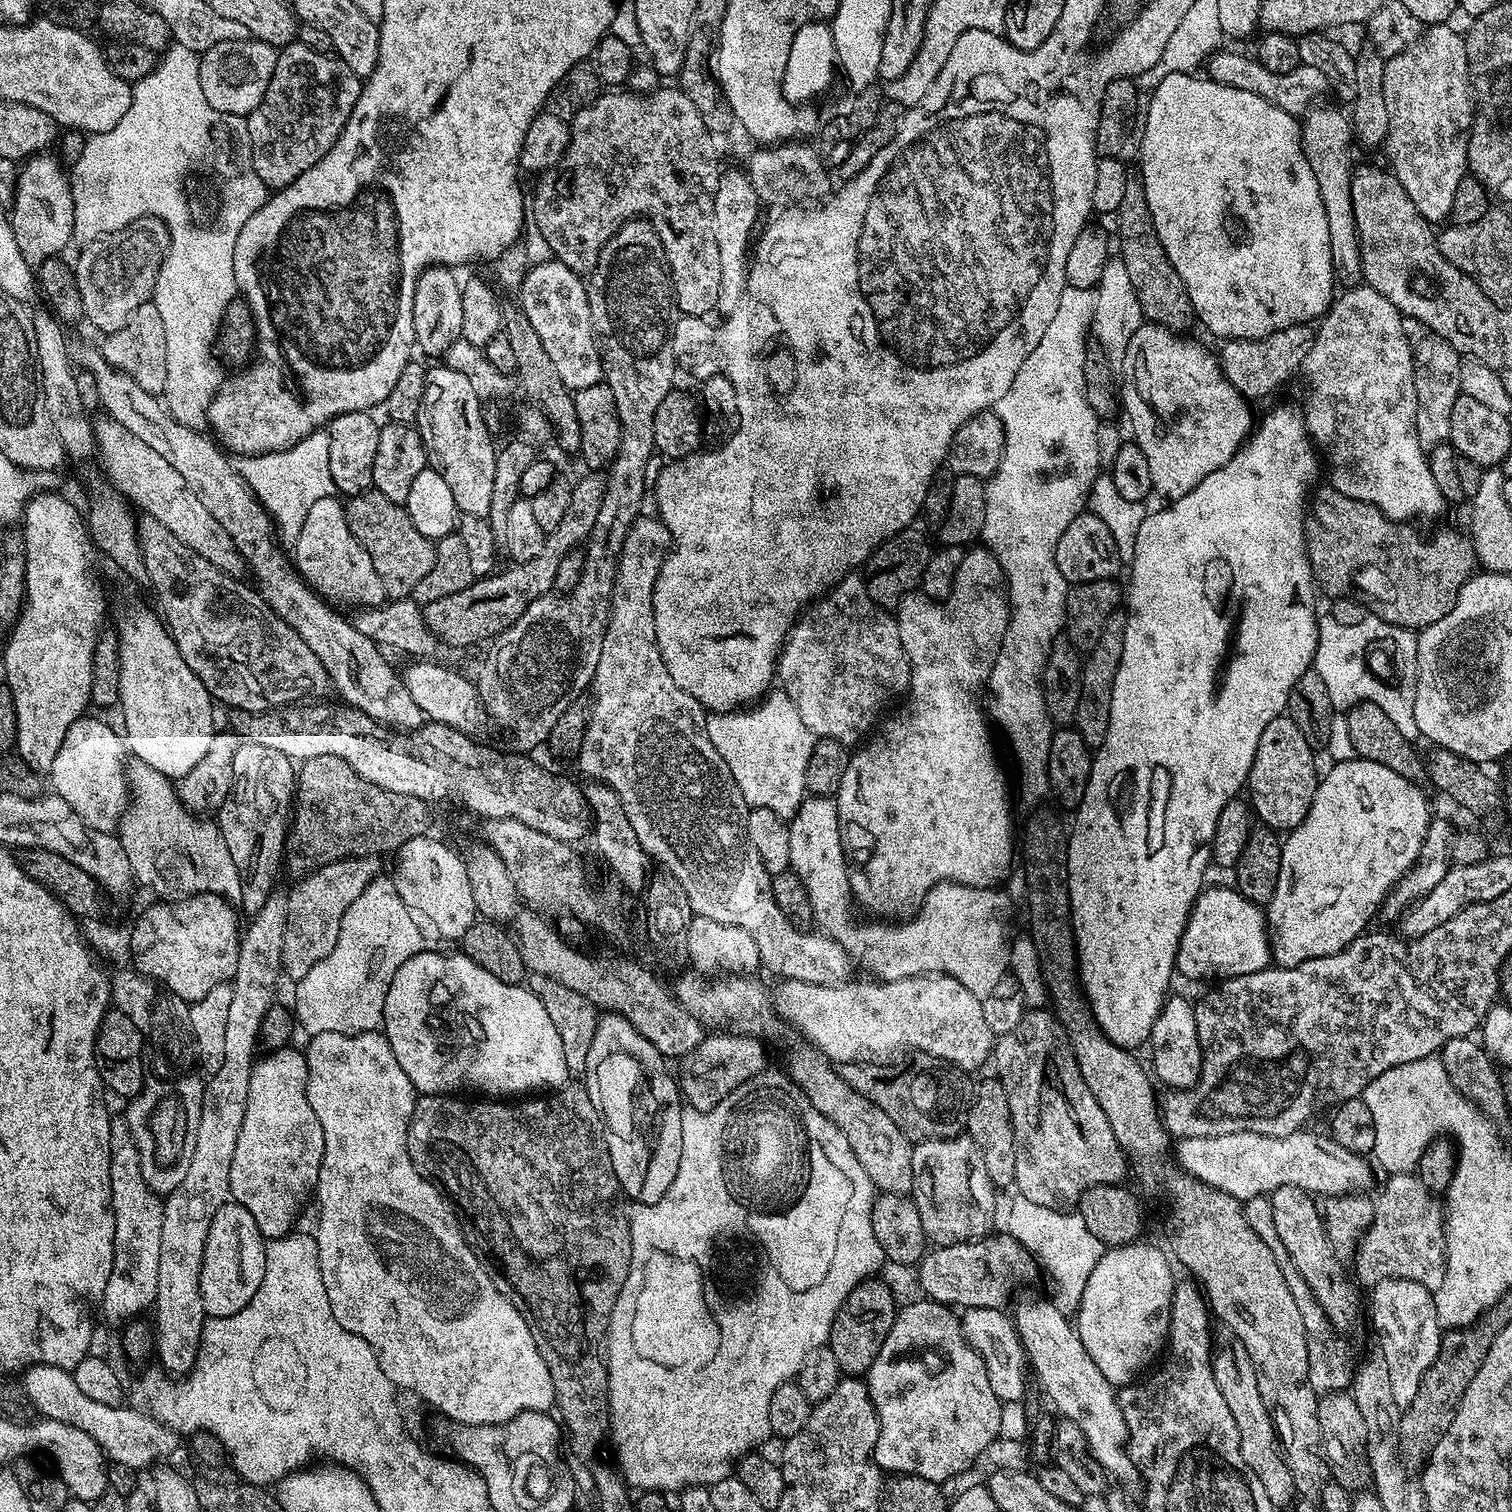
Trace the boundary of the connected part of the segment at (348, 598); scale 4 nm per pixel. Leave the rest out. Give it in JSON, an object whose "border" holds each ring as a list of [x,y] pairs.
{"border":[[[335,495],[318,498],[318,502],[310,506],[306,520],[302,522],[294,551],[295,571],[321,597],[329,601],[341,600],[342,603],[352,604],[356,608],[373,608],[375,604],[384,603],[386,597],[382,590],[382,578],[378,578],[374,562],[370,562],[370,554],[366,554],[358,538],[350,534],[344,518],[344,504]]]}

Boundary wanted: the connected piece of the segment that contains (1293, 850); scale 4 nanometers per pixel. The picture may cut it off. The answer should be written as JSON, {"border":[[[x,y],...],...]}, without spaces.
{"border":[[[1355,758],[1353,760],[1337,760],[1331,765],[1328,773],[1319,777],[1314,802],[1306,814],[1306,818],[1297,828],[1291,829],[1283,837],[1280,849],[1282,850],[1282,866],[1278,870],[1278,890],[1274,890],[1274,898],[1266,905],[1270,939],[1272,941],[1272,959],[1279,967],[1289,968],[1298,966],[1310,958],[1333,956],[1341,952],[1350,942],[1354,942],[1369,927],[1372,915],[1379,913],[1384,906],[1384,900],[1392,891],[1393,886],[1412,869],[1418,854],[1424,845],[1428,824],[1434,818],[1434,812],[1428,809],[1428,800],[1424,797],[1421,785],[1415,780],[1402,778],[1390,766]]]}

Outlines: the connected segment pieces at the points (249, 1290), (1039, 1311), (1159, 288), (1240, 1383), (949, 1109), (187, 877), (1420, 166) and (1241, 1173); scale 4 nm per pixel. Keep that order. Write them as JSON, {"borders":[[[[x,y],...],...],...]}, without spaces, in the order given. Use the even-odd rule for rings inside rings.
{"borders":[[[[229,1200],[218,1208],[210,1224],[210,1231],[203,1246],[202,1273],[199,1279],[201,1287],[202,1306],[205,1315],[214,1317],[233,1317],[239,1310],[244,1309],[254,1298],[258,1286],[262,1284],[267,1262],[267,1243],[258,1224],[251,1217],[250,1210],[246,1210],[240,1203]]],[[[1051,1299],[1044,1300],[1024,1300],[1017,1306],[1014,1311],[1014,1323],[1016,1325],[1016,1333],[1020,1335],[1020,1341],[1024,1347],[1024,1355],[1027,1363],[1036,1371],[1036,1376],[1040,1379],[1040,1386],[1048,1395],[1048,1400],[1054,1407],[1060,1411],[1059,1415],[1065,1420],[1075,1422],[1082,1434],[1086,1434],[1086,1442],[1090,1446],[1092,1456],[1100,1465],[1104,1467],[1104,1471],[1111,1477],[1116,1476],[1121,1485],[1128,1484],[1139,1485],[1141,1483],[1140,1472],[1136,1469],[1136,1463],[1128,1456],[1128,1427],[1126,1426],[1126,1418],[1122,1418],[1122,1410],[1116,1401],[1117,1389],[1102,1374],[1102,1370],[1098,1370],[1098,1366],[1094,1366],[1094,1358],[1090,1358],[1090,1354],[1086,1354],[1086,1346],[1082,1346],[1082,1338],[1075,1330],[1073,1321],[1057,1310],[1051,1302]]],[[[1136,178],[1129,179],[1125,197],[1122,198],[1118,211],[1119,236],[1118,258],[1130,273],[1130,286],[1134,286],[1134,294],[1142,306],[1145,321],[1161,324],[1171,328],[1173,332],[1183,333],[1184,328],[1194,324],[1192,303],[1186,294],[1182,278],[1178,278],[1178,270],[1170,266],[1166,250],[1162,250],[1162,242],[1158,242],[1158,234],[1154,230],[1150,210],[1146,206],[1143,183]]],[[[1221,1327],[1214,1336],[1214,1351],[1212,1354],[1212,1373],[1214,1382],[1220,1393],[1226,1398],[1226,1406],[1234,1414],[1240,1435],[1240,1449],[1246,1466],[1258,1474],[1262,1486],[1266,1486],[1266,1494],[1277,1510],[1291,1502],[1297,1495],[1292,1472],[1284,1460],[1280,1447],[1280,1439],[1276,1437],[1276,1427],[1266,1410],[1266,1402],[1262,1402],[1262,1394],[1258,1394],[1258,1378],[1254,1370],[1254,1362],[1250,1362],[1250,1354],[1246,1354],[1246,1346],[1238,1342],[1236,1335],[1228,1328]]],[[[920,1054],[915,1058],[917,1060],[910,1061],[905,1068],[891,1068],[884,1064],[888,1062],[869,1062],[861,1058],[839,1065],[838,1071],[862,1098],[870,1098],[878,1110],[886,1110],[890,1122],[909,1140],[919,1142],[961,1135],[966,1128],[970,1103],[970,1084],[968,1088],[965,1073],[936,1056]]],[[[138,759],[127,765],[128,791],[130,799],[120,819],[117,833],[120,845],[130,861],[133,879],[154,892],[162,900],[184,899],[198,893],[213,893],[229,903],[239,903],[241,887],[238,870],[235,869],[234,858],[226,847],[225,839],[220,835],[219,825],[211,819],[192,815],[176,793],[173,781],[158,774],[152,766],[146,766]]],[[[1443,23],[1425,27],[1423,34],[1413,44],[1406,46],[1406,50],[1387,57],[1382,81],[1389,114],[1389,130],[1383,147],[1388,148],[1388,160],[1392,163],[1390,171],[1406,194],[1410,194],[1410,202],[1418,206],[1418,214],[1422,214],[1422,218],[1426,218],[1433,226],[1439,225],[1439,220],[1447,221],[1451,217],[1454,194],[1458,194],[1458,186],[1469,175],[1468,133],[1472,131],[1474,119],[1464,36],[1448,27],[1452,26]]],[[[1301,1130],[1285,1136],[1267,1136],[1253,1132],[1238,1134],[1218,1134],[1217,1136],[1186,1136],[1177,1139],[1174,1144],[1175,1163],[1181,1172],[1188,1172],[1194,1178],[1206,1182],[1212,1188],[1230,1194],[1238,1201],[1253,1200],[1255,1196],[1268,1196],[1278,1186],[1298,1186],[1302,1190],[1315,1194],[1317,1197],[1343,1196],[1360,1194],[1372,1184],[1372,1168],[1365,1157],[1346,1150],[1346,1146],[1338,1146],[1331,1135],[1319,1136],[1316,1132]]]]}

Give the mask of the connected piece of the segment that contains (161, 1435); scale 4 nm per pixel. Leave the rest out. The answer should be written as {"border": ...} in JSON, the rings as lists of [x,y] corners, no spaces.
{"border":[[[34,1364],[23,1373],[23,1376],[23,1395],[31,1407],[33,1404],[40,1411],[37,1413],[43,1419],[66,1422],[77,1430],[90,1434],[90,1438],[98,1442],[105,1457],[113,1464],[148,1470],[167,1461],[164,1459],[176,1448],[178,1436],[171,1428],[159,1424],[147,1411],[139,1412],[136,1408],[121,1405],[106,1406],[105,1403],[94,1402],[89,1395],[81,1391],[69,1369],[49,1364]]]}

